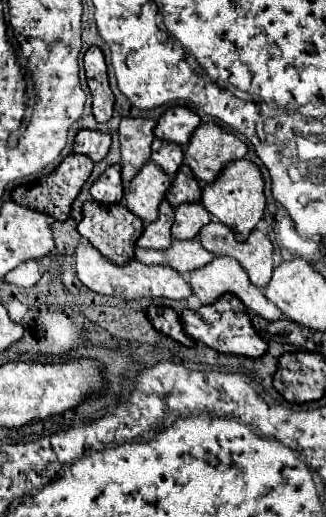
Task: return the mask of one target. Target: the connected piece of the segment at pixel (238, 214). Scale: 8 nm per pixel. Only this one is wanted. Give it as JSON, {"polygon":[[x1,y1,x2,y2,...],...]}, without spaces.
{"polygon":[[247,158,229,162,211,184,205,184,201,192,201,204,221,224,231,228,239,242,243,242,249,236,249,232,255,228,255,224,263,218,265,196,263,196,263,178,259,168]]}

